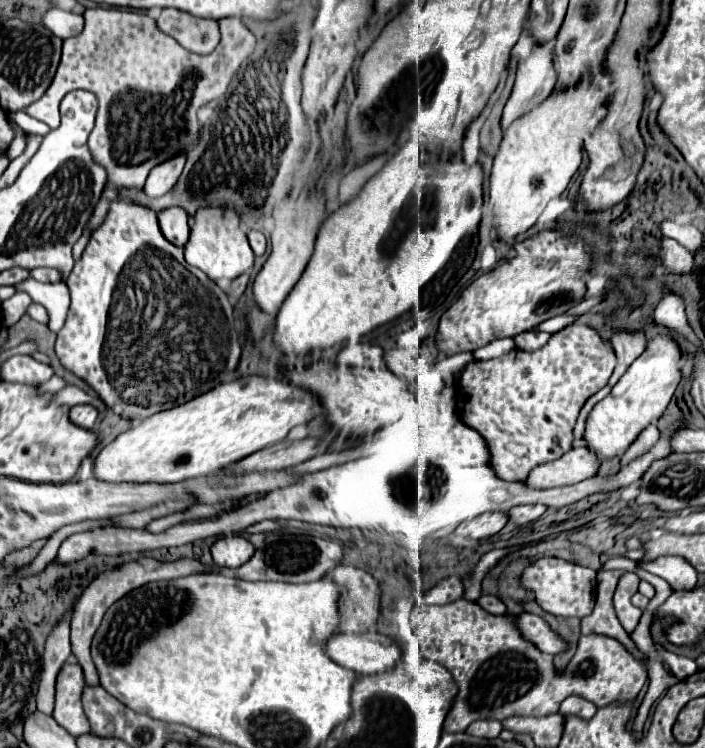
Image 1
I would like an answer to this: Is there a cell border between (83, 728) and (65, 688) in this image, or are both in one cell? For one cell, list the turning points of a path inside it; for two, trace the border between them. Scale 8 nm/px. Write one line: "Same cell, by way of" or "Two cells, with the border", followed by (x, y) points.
Same cell, by way of (62, 709)

